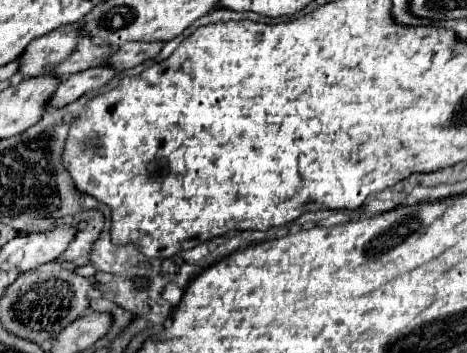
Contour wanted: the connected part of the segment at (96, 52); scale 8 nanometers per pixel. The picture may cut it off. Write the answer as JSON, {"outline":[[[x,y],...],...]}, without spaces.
{"outline":[[[81,38],[81,42],[77,42],[73,54],[53,70],[53,76],[65,78],[75,72],[83,72],[87,68],[101,66],[103,62],[109,60],[109,56],[111,56],[109,46],[93,46],[93,42],[89,38]]]}

